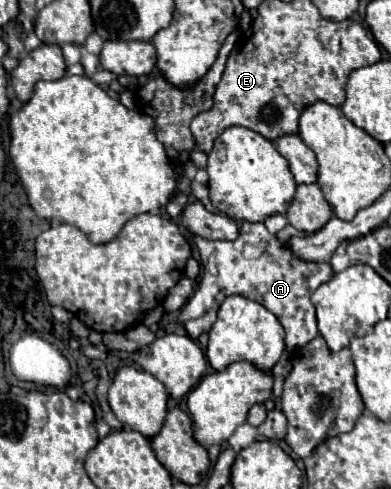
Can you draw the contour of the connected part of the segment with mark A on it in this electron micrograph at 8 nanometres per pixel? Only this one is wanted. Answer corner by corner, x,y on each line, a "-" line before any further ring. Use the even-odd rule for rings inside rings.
261,222
251,224
251,230
247,234
239,234
237,240
213,242
201,236
193,236
193,242
201,254
203,278
195,294
179,312
179,322
183,322
191,338
197,338
201,332
207,332
213,326
221,302
231,294
247,296
263,304
269,312
277,316
279,324
285,330
285,350
289,354
297,348
303,348
309,340
313,340
319,334
315,308
309,298
321,284
333,278
333,270
329,264
295,260
293,254
285,246
281,246
279,240
273,234
269,234
265,224
-
247,244
253,244
257,248
259,254
255,258
243,256
243,248

